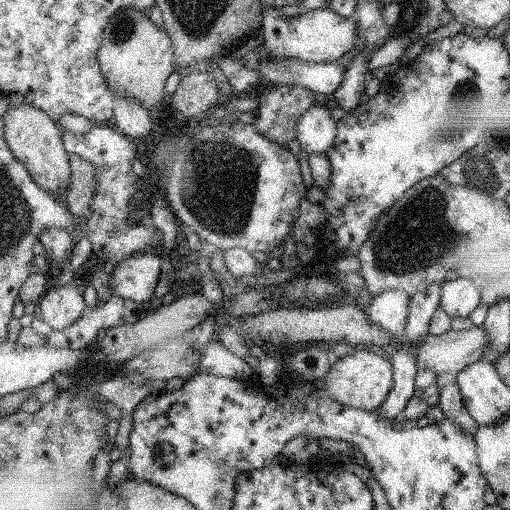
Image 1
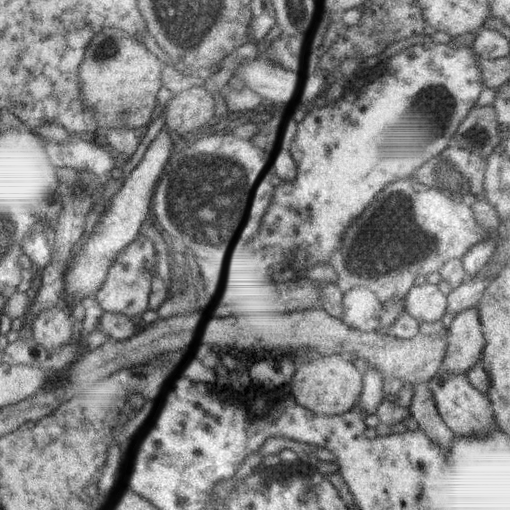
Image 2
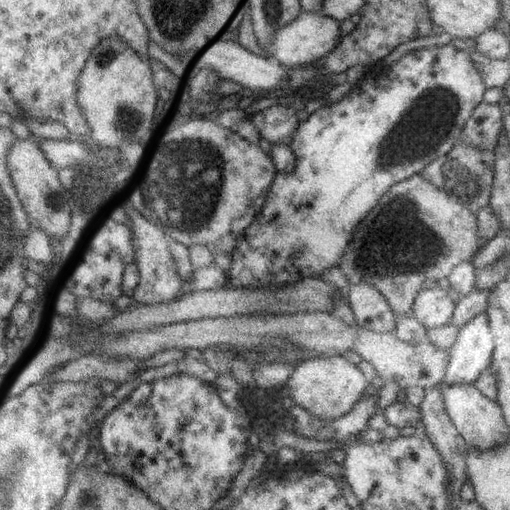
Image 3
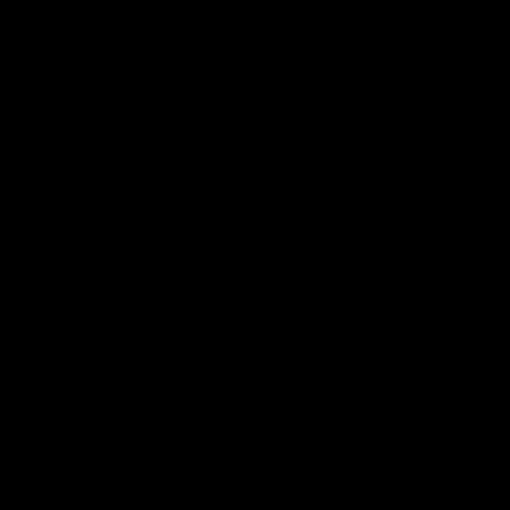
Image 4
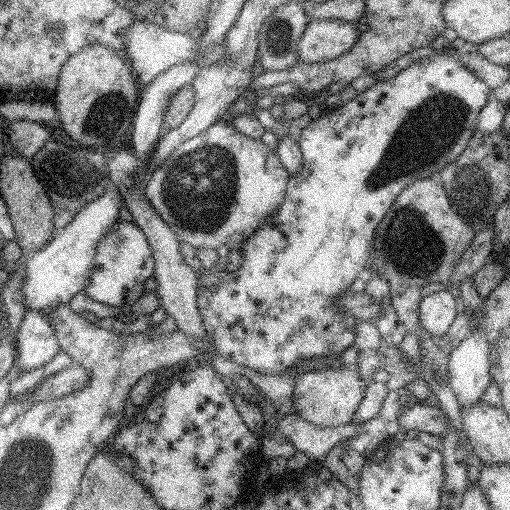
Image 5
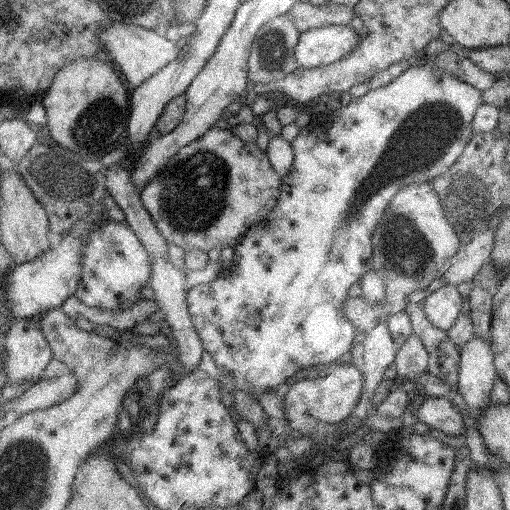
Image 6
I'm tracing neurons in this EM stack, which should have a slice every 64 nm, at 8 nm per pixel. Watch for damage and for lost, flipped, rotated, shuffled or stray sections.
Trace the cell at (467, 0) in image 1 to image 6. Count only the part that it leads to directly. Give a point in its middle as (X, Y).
(476, 20)

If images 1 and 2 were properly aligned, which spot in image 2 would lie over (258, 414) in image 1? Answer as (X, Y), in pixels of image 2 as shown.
(227, 419)

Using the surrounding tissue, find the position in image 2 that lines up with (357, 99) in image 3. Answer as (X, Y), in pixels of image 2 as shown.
(352, 99)

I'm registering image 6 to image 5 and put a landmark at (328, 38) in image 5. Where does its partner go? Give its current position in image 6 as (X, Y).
(321, 44)

